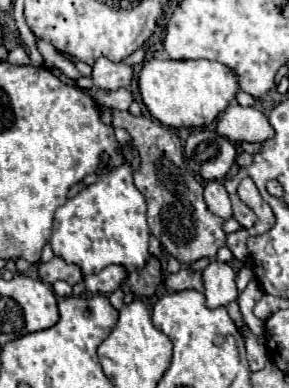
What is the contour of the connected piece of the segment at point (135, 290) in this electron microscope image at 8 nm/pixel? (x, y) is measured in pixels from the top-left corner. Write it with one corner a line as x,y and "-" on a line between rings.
150,258
146,268
132,270
128,276
126,286
130,292
138,298
150,298
156,292
156,286
162,282
162,272
160,272
160,262
156,258

